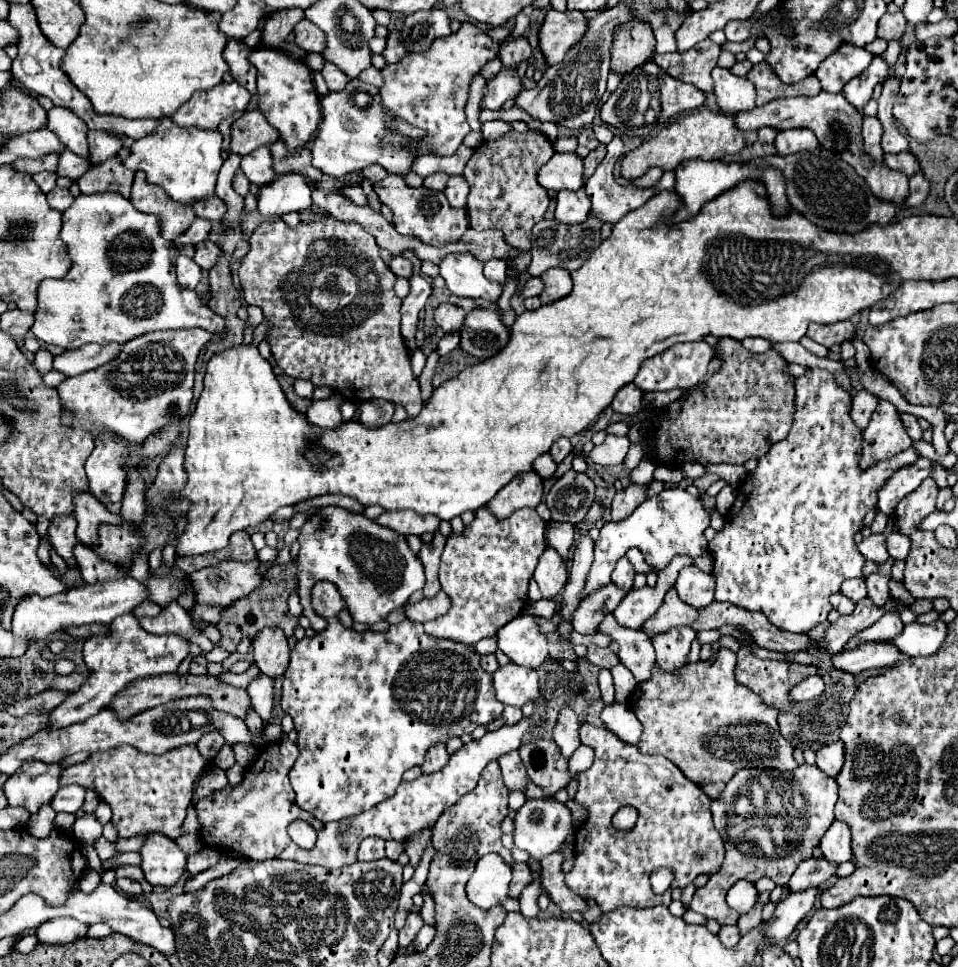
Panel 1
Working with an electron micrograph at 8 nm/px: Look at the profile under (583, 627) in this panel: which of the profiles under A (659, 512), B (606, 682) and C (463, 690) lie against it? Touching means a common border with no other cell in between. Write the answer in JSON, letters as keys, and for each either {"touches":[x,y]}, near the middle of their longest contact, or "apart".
{"A":{"touches":[594,592]},"B":"apart","C":"apart"}

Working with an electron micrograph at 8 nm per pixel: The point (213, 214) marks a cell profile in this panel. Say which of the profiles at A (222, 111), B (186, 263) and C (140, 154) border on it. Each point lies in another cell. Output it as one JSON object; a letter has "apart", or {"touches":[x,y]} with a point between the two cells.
{"A":"apart","B":"apart","C":{"touches":[202,197]}}

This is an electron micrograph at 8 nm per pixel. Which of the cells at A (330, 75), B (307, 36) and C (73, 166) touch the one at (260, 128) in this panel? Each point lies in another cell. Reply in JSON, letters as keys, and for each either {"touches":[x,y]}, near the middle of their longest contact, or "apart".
{"A":"apart","B":"apart","C":"apart"}

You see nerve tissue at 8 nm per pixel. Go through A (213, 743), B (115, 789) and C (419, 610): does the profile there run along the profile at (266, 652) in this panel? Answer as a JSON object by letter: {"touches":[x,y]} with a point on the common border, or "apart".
{"A":"apart","B":"apart","C":"apart"}

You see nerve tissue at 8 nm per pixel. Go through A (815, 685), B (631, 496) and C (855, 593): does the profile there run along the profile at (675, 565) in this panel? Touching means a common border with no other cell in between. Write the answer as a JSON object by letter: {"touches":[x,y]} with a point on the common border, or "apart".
{"A":"apart","B":"apart","C":"apart"}

